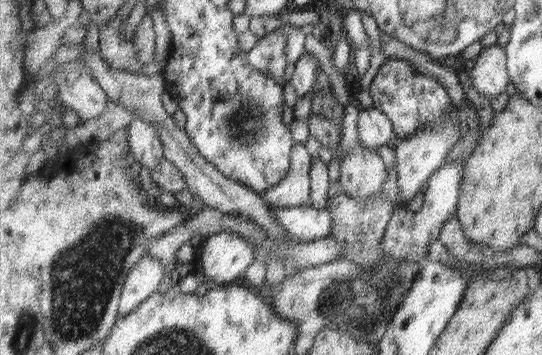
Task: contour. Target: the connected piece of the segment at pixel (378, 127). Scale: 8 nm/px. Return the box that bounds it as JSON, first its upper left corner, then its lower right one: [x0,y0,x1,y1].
[357,106,397,150]

